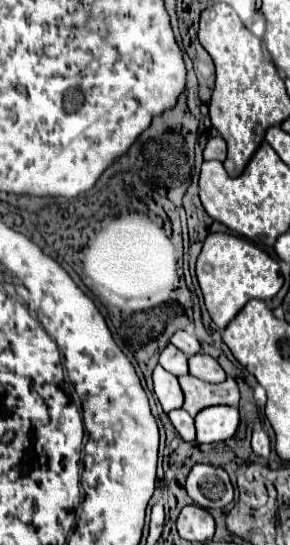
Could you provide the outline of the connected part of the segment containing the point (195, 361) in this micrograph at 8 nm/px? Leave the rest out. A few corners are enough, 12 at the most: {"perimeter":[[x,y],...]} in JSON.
{"perimeter":[[207,353],[189,357],[189,373],[207,383],[227,377]]}

